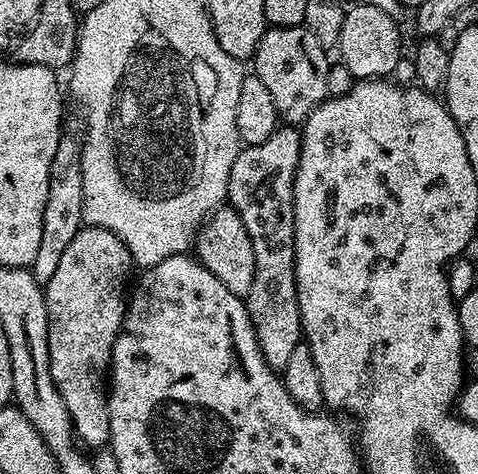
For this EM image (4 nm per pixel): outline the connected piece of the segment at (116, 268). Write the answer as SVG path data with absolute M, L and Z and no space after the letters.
M82 226L75 234L75 238L71 238L71 246L67 246L54 276L51 277L51 282L44 285L49 319L51 376L59 394L63 394L63 402L67 402L67 412L73 423L76 439L89 450L103 448L109 444L111 426L107 373L113 363L113 347L117 335L121 333L121 324L125 320L127 307L125 283L129 280L129 268L133 267L133 259L129 256L127 246L111 230Z

